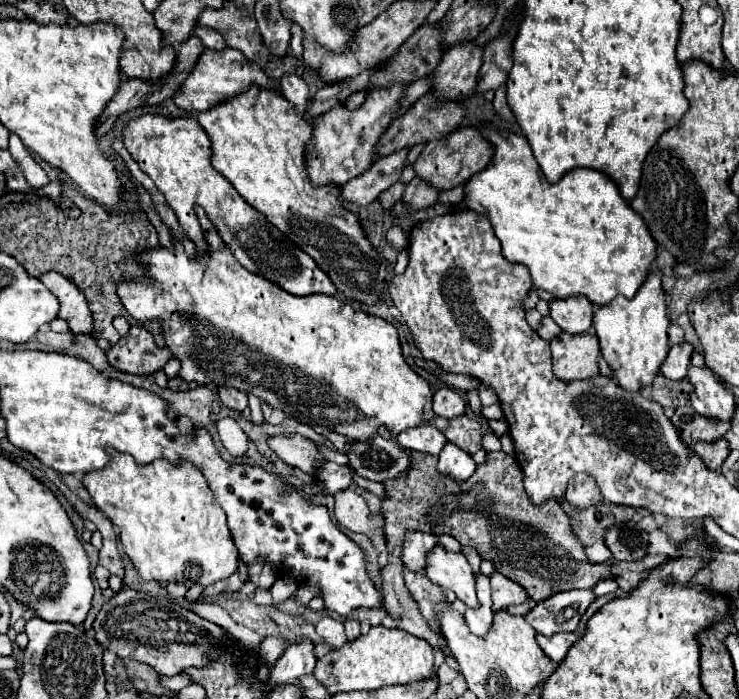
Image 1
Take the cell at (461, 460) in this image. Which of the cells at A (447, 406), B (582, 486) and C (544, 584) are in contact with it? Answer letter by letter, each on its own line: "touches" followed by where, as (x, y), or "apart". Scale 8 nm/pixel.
A: apart
B: apart
C: touches (450, 476)

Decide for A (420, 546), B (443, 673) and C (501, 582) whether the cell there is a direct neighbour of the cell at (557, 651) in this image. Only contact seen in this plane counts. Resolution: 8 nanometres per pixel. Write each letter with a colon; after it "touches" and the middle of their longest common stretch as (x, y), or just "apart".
A: apart
B: apart
C: apart

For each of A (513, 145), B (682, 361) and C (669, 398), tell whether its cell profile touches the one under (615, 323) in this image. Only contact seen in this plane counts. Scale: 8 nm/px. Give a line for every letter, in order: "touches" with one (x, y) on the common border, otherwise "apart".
A: touches (624, 295)
B: touches (663, 361)
C: touches (653, 381)

